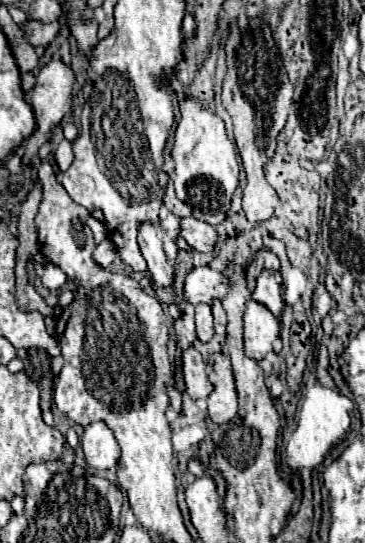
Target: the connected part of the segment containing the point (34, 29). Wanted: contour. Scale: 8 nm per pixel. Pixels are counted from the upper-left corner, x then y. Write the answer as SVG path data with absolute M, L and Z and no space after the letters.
M29 21L25 31L25 39L33 45L33 47L47 47L57 35L59 35L59 21L53 23L37 23L37 21Z

